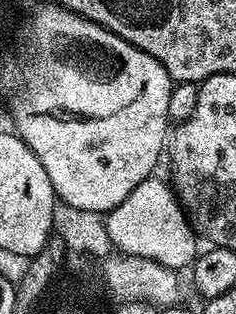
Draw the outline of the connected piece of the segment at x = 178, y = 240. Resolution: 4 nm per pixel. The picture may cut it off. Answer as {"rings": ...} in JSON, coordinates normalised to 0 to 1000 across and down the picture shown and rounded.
{"rings":[[[665,570],[589,580],[589,592],[572,592],[572,605],[555,605],[521,643],[504,643],[504,656],[453,678],[441,691],[453,745],[475,787],[534,815],[602,815],[712,854],[797,857],[843,812],[839,755],[792,697],[750,611]]]}

